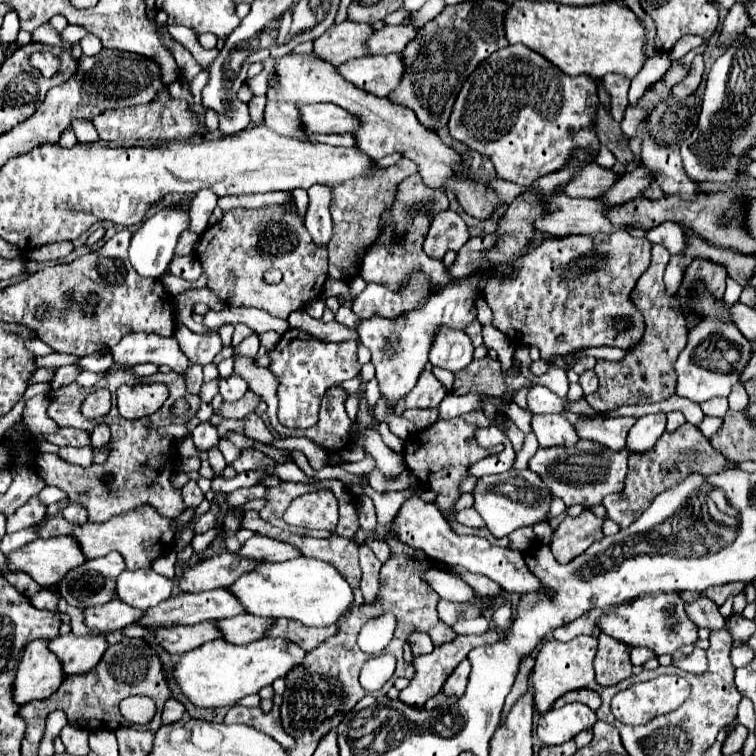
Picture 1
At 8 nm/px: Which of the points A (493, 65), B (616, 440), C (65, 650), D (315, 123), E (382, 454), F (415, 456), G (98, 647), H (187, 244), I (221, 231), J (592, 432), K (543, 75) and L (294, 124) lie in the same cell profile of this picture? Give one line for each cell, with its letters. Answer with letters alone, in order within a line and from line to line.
A K
B J
C G
D
E
F
H
I
L

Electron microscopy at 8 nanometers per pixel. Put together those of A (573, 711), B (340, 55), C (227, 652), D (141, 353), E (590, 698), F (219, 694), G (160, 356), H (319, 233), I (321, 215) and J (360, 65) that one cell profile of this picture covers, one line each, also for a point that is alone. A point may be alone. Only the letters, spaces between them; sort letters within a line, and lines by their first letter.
A
B
C F
D G
E
H I
J

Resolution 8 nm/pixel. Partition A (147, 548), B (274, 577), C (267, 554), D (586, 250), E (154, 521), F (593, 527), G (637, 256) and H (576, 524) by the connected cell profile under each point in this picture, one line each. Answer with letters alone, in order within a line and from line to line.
A E
B
C
D G
F H

